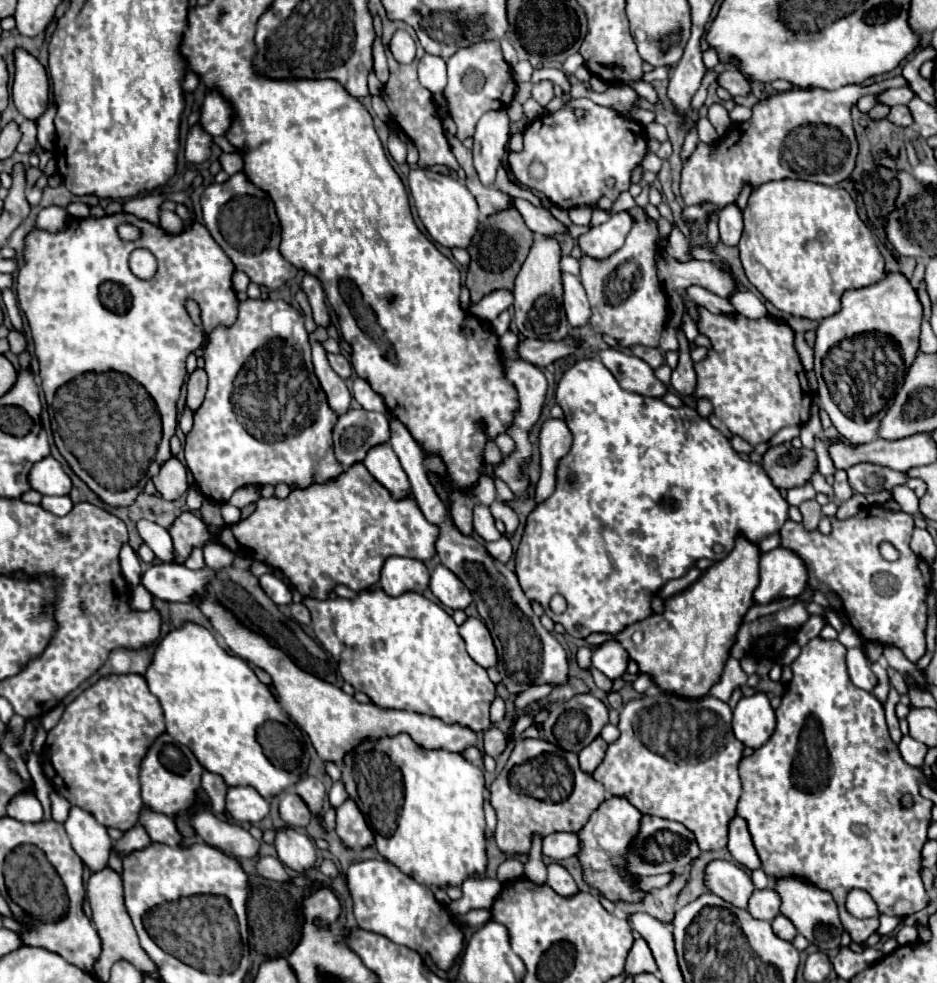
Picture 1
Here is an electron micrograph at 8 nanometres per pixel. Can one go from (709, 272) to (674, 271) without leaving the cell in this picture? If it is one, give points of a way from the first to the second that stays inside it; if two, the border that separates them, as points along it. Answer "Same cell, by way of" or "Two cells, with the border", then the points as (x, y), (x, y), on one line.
Same cell, by way of (708, 273)

